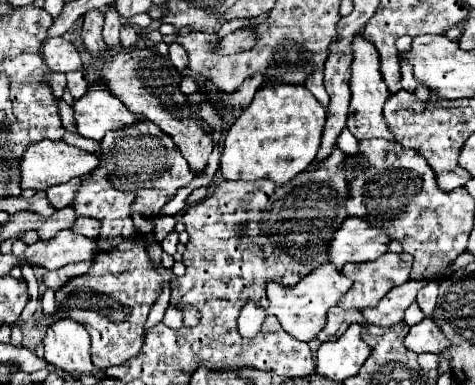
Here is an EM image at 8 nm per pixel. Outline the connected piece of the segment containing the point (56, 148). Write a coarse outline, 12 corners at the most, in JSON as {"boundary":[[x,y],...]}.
{"boundary":[[63,140],[27,146],[21,188],[45,190],[97,168],[95,154]]}

